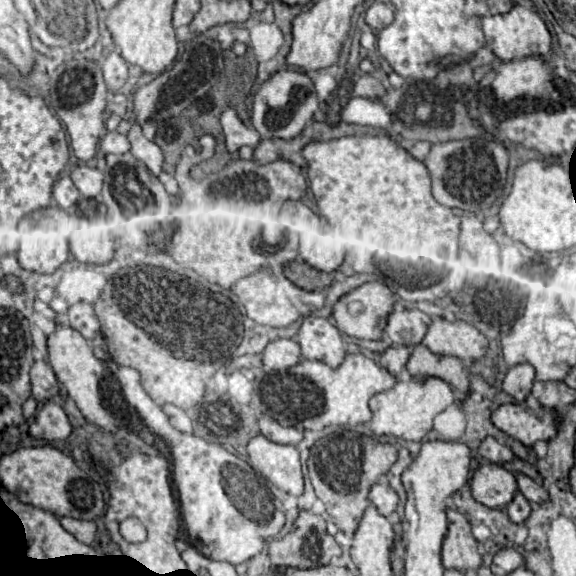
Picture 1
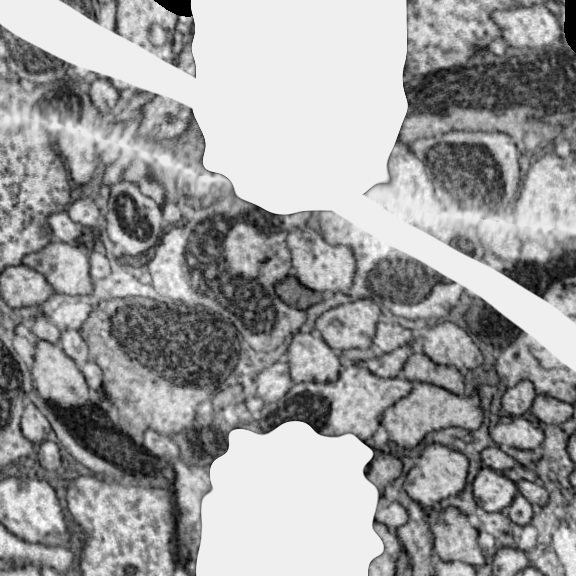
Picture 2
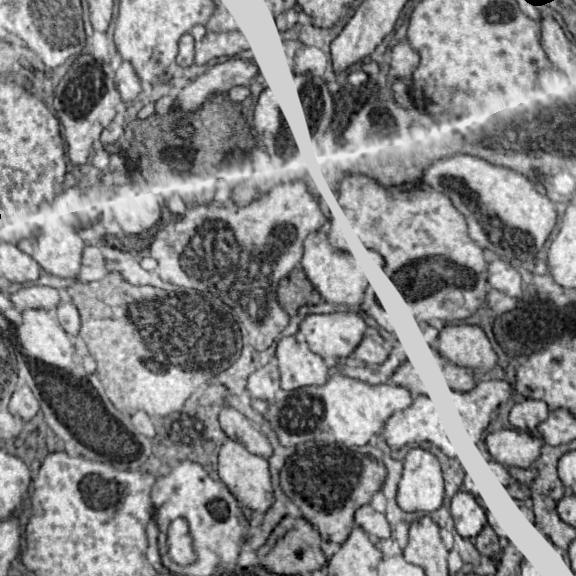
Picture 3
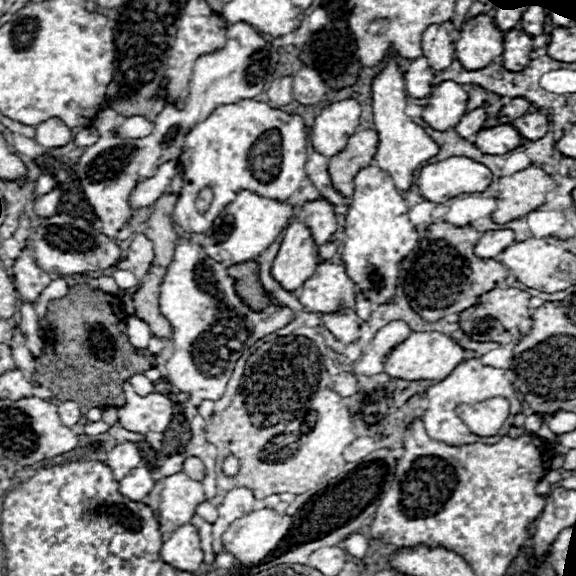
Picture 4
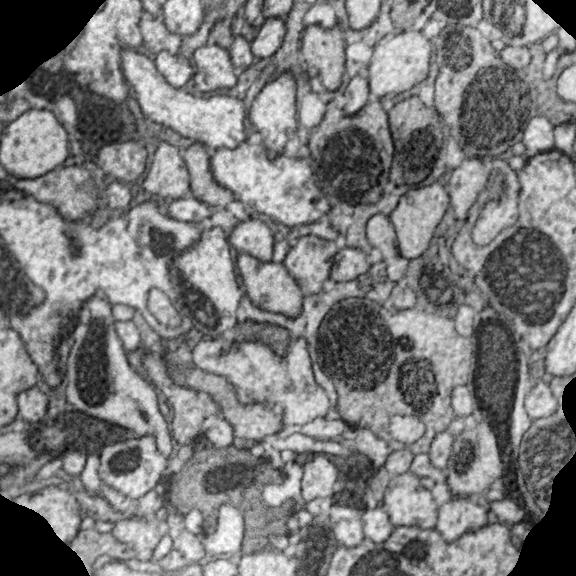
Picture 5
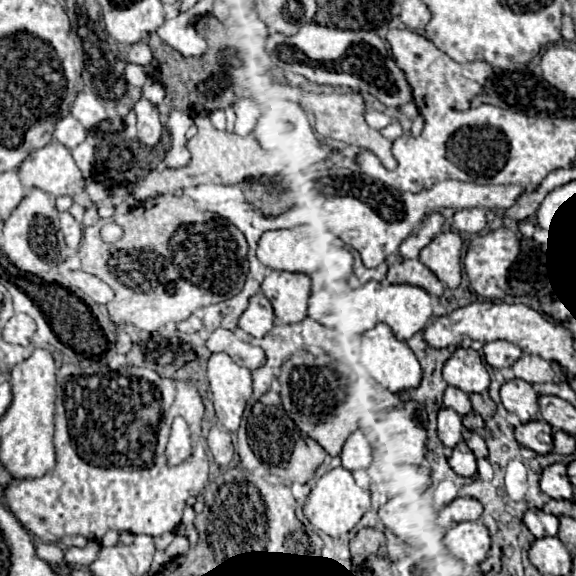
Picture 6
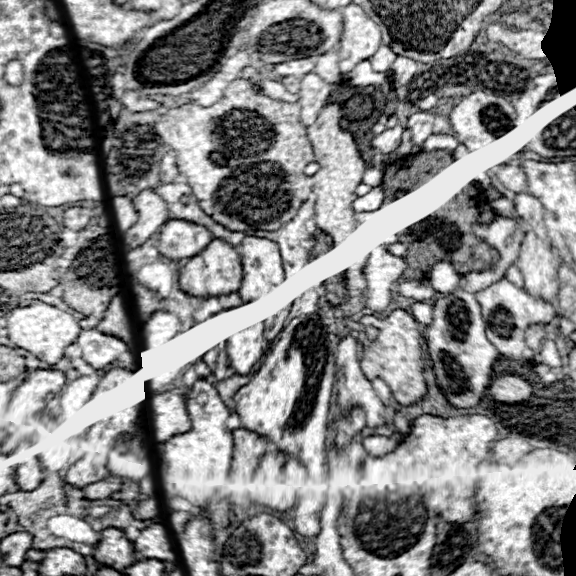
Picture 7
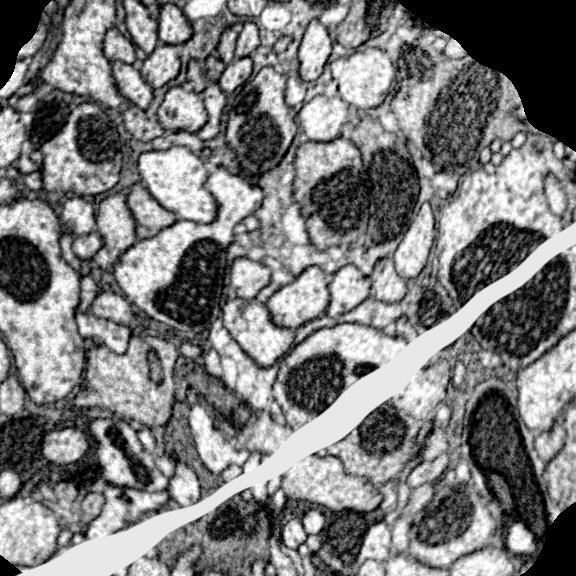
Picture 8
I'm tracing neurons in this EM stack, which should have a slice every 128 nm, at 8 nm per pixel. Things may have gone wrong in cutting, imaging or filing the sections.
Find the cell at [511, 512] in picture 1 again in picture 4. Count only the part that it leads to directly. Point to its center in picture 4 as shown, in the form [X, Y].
[533, 126]

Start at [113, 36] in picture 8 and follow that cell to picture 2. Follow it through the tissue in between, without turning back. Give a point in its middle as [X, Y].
[551, 411]

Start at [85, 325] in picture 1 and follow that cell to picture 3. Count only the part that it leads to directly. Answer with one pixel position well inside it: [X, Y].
[68, 316]

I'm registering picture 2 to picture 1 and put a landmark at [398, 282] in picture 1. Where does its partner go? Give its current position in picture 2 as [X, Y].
[392, 302]

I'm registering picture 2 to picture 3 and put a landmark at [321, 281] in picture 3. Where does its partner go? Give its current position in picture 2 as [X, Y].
[317, 272]

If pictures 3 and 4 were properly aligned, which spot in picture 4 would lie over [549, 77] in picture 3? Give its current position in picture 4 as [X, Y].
[87, 2]

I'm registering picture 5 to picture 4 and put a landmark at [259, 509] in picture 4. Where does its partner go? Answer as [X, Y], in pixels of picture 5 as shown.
[461, 427]

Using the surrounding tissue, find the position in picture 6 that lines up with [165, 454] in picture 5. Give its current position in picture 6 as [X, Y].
[271, 45]

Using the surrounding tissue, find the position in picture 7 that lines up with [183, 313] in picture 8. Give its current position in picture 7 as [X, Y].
[313, 342]

